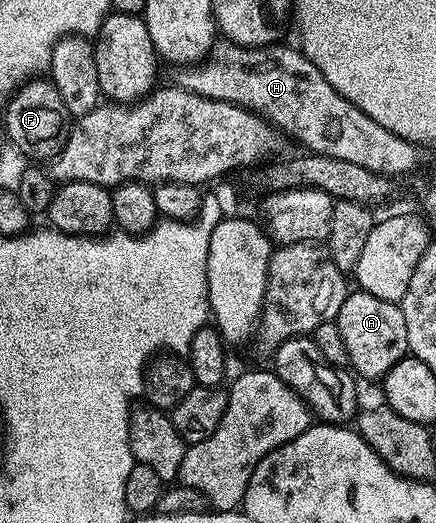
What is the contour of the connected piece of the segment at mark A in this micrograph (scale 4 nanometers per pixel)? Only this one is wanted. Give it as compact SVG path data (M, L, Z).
M363 290L355 291L344 298L344 306L340 306L336 323L340 326L344 347L348 349L350 368L359 377L367 376L377 381L386 376L388 370L392 370L392 366L396 366L396 362L403 360L410 351L404 314L397 303L385 301Z

